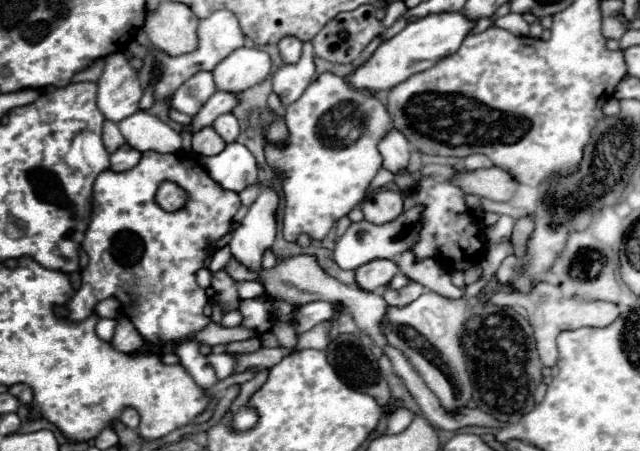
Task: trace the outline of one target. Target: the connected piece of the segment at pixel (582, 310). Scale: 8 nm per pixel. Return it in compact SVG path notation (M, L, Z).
M539 282L535 284L535 288L529 294L517 294L509 288L509 284L499 284L495 288L495 292L489 296L491 304L497 306L509 306L509 304L517 304L523 306L529 314L529 324L535 330L535 340L537 340L537 350L539 350L539 358L543 362L543 366L555 366L557 362L557 346L555 346L555 338L559 332L563 330L573 330L573 328L581 328L581 326L609 326L617 316L619 316L619 308L613 302L579 302L575 298L559 298L559 286L547 284L547 282Z

